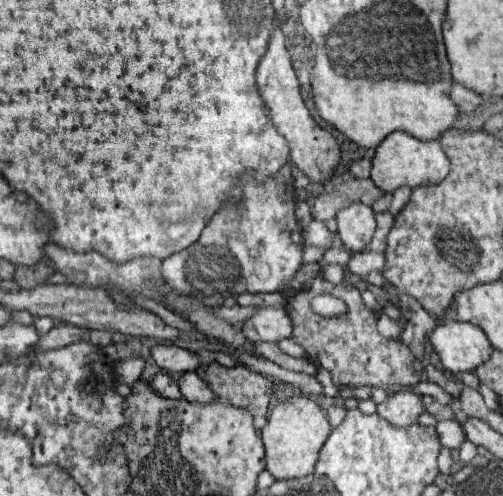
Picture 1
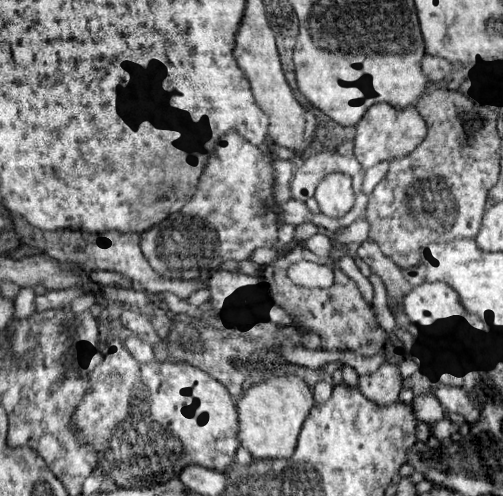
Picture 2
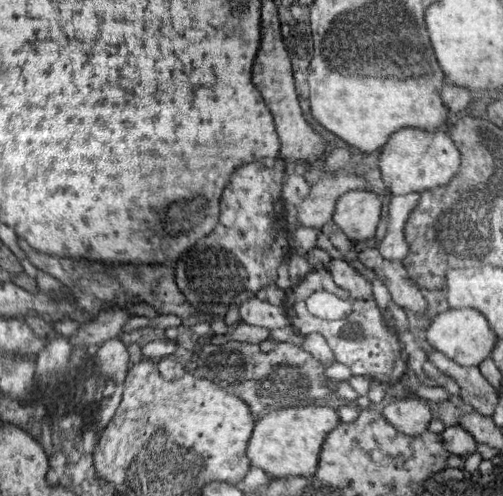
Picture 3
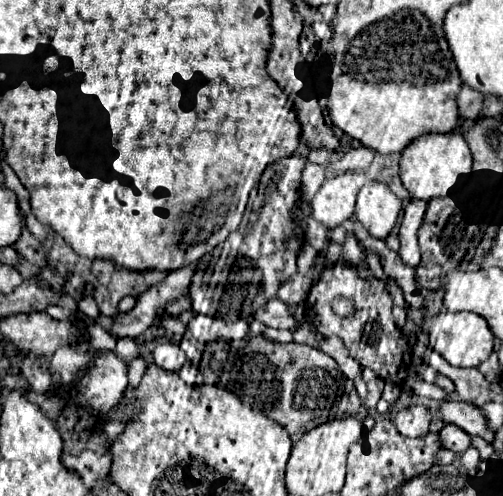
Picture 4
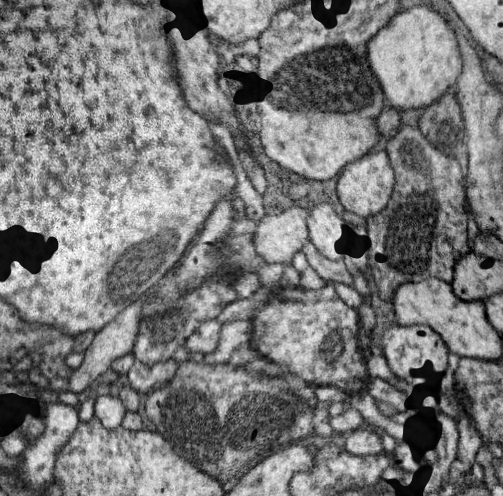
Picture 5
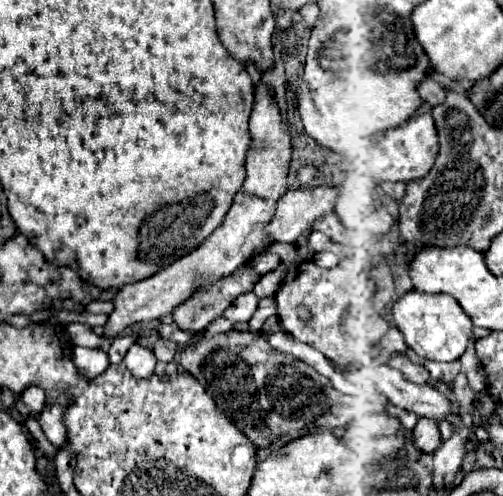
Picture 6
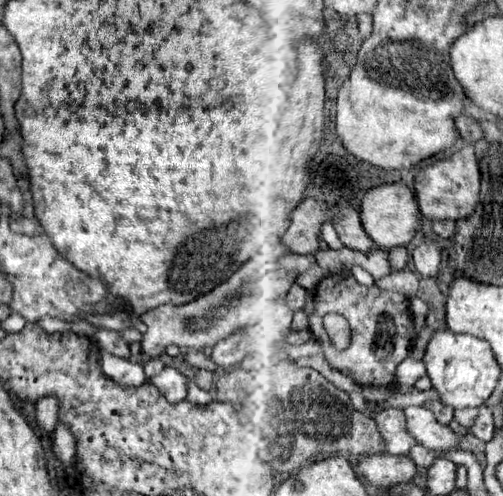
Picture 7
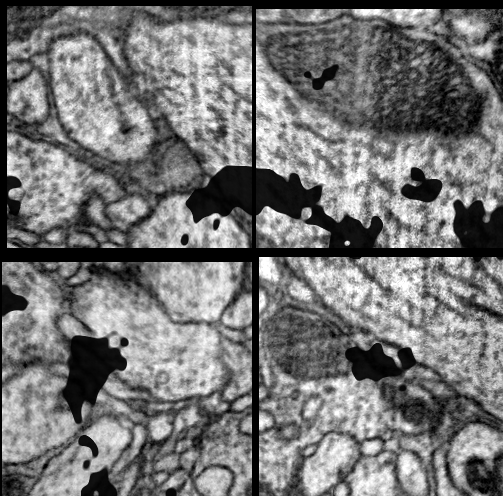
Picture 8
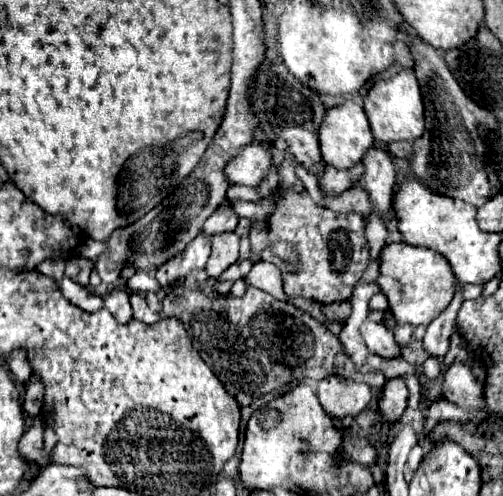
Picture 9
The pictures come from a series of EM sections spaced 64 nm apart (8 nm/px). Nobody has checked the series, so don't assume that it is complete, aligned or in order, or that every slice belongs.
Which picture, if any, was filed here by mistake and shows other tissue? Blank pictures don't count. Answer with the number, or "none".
8

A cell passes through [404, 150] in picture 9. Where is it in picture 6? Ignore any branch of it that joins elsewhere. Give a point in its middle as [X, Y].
[396, 190]

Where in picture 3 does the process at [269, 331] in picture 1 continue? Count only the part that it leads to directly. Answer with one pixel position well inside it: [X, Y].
[258, 313]

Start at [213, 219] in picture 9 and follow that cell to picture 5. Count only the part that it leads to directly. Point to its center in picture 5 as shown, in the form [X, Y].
[248, 282]

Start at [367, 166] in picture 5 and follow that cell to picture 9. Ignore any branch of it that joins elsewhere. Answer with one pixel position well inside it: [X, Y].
[395, 112]

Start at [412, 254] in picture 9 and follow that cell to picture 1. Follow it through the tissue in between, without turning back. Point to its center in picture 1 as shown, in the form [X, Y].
[463, 347]

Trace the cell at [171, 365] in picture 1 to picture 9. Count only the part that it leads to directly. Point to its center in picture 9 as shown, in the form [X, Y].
[118, 303]

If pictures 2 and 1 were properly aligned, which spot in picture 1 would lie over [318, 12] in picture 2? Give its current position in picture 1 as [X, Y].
[333, 36]

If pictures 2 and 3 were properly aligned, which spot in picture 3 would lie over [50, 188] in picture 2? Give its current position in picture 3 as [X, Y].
[55, 207]

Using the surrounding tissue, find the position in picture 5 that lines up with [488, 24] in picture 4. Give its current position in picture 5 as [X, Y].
[414, 39]

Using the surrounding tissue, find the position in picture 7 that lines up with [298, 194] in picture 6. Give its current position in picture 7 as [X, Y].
[323, 200]

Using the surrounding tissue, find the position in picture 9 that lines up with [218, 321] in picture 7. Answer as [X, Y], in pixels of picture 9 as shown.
[164, 238]

